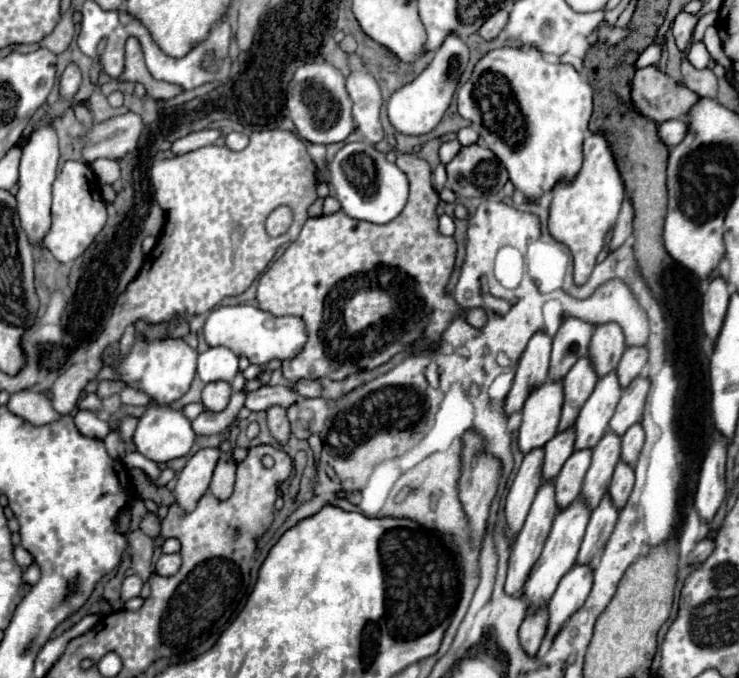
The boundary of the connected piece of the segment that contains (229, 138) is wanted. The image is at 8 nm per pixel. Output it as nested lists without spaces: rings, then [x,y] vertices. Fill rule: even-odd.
[[[230,132],[226,134],[226,140],[224,140],[224,146],[230,148],[230,150],[242,150],[246,148],[248,144],[248,136],[242,134],[242,132]]]

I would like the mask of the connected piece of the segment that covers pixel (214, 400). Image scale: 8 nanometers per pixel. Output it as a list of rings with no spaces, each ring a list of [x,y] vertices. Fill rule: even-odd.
[[[210,382],[202,390],[202,404],[210,412],[222,412],[230,400],[230,384],[228,382]]]

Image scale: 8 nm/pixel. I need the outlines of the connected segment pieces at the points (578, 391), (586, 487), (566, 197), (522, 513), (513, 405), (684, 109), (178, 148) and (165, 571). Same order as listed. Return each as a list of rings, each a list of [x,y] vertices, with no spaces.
[[[582,356],[582,360],[578,360],[570,372],[564,376],[564,406],[562,406],[562,420],[558,430],[566,430],[574,424],[580,408],[584,406],[584,402],[588,400],[588,396],[592,394],[594,386],[596,386],[598,374],[594,372],[594,364],[590,364],[588,356]]]
[[[606,432],[602,440],[592,448],[592,464],[582,484],[582,498],[590,508],[596,508],[600,498],[608,492],[614,466],[620,460],[620,450],[622,440],[620,436],[614,436],[614,432]]]
[[[596,132],[584,140],[584,162],[580,172],[570,182],[558,182],[552,194],[548,230],[558,242],[564,242],[570,248],[574,256],[574,282],[584,284],[624,200],[622,176],[618,176],[618,166],[614,164],[614,154],[610,152],[610,144],[606,144],[606,136],[598,136]]]
[[[534,448],[524,456],[516,480],[506,498],[508,536],[516,536],[520,532],[540,484],[542,484],[542,448]]]
[[[544,330],[536,332],[530,338],[524,354],[520,356],[518,370],[514,376],[514,384],[506,396],[504,410],[508,416],[514,414],[516,410],[520,410],[524,406],[524,400],[528,398],[528,394],[536,386],[540,386],[542,382],[548,380],[550,348],[552,348],[552,338]]]
[[[646,66],[636,70],[632,76],[630,98],[634,110],[642,118],[660,124],[672,118],[684,118],[700,96],[694,92],[690,94],[688,88],[674,84],[656,66]]]
[[[200,130],[200,132],[188,134],[188,136],[180,138],[180,140],[176,140],[176,142],[172,144],[172,152],[174,152],[174,154],[186,154],[186,152],[198,150],[198,148],[202,148],[202,146],[214,144],[220,136],[222,136],[220,130]]]
[[[162,554],[160,560],[156,562],[156,574],[160,574],[160,576],[174,576],[180,566],[182,566],[180,554]]]

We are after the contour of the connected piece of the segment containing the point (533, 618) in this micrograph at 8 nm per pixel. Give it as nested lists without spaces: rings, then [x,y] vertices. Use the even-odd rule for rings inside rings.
[[[540,606],[538,612],[528,614],[520,626],[520,642],[530,656],[538,652],[540,642],[546,636],[546,612],[548,612],[548,606]]]

